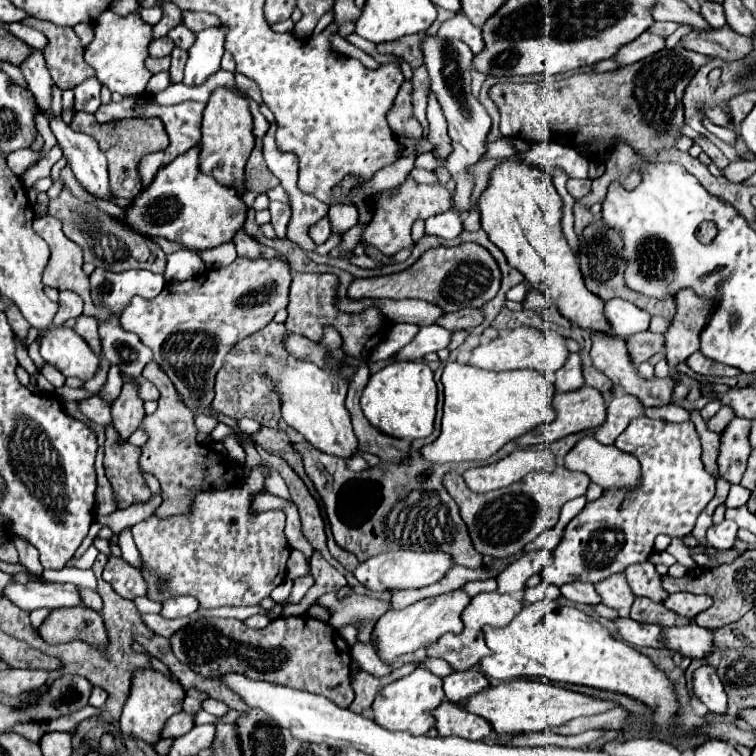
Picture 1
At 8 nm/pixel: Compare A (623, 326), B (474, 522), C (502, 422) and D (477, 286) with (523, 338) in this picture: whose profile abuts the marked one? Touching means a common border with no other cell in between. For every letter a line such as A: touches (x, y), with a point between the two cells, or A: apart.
A: apart
B: apart
C: touches (511, 370)
D: apart

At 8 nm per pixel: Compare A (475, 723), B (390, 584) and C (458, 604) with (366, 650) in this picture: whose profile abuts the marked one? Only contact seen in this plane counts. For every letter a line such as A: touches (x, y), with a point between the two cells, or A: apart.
A: apart
B: apart
C: touches (379, 657)

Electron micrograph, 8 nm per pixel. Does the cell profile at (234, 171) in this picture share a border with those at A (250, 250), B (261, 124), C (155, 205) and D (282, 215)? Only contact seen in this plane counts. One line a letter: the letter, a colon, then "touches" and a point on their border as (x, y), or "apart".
A: apart
B: touches (251, 116)
C: touches (213, 176)
D: apart

